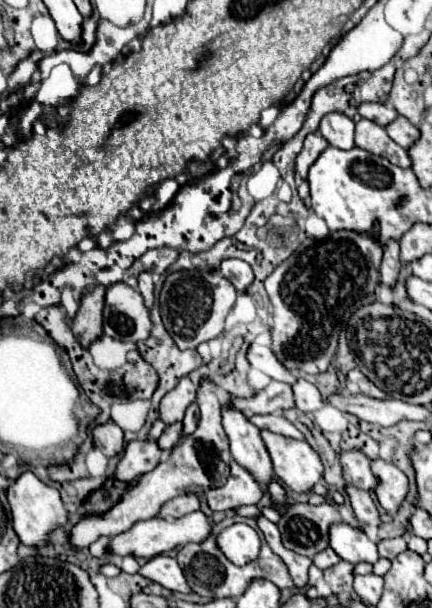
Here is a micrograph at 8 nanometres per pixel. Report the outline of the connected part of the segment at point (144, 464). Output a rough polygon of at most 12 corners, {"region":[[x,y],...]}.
{"region":[[131,440],[115,478],[131,482],[163,458],[153,440]]}

